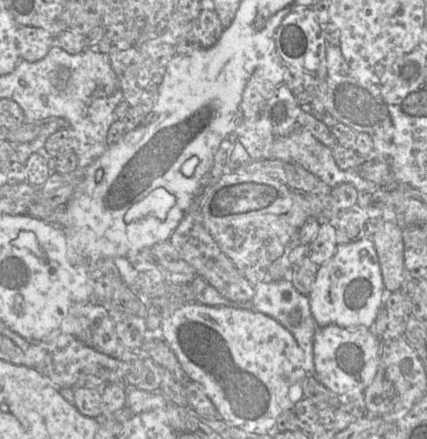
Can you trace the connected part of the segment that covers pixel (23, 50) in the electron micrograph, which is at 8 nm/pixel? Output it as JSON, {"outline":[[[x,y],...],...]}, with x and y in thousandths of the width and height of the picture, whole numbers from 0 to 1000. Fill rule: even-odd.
{"outline":[[[47,59],[40,109],[47,137],[82,141],[98,134],[126,98],[126,84],[96,64]]]}

